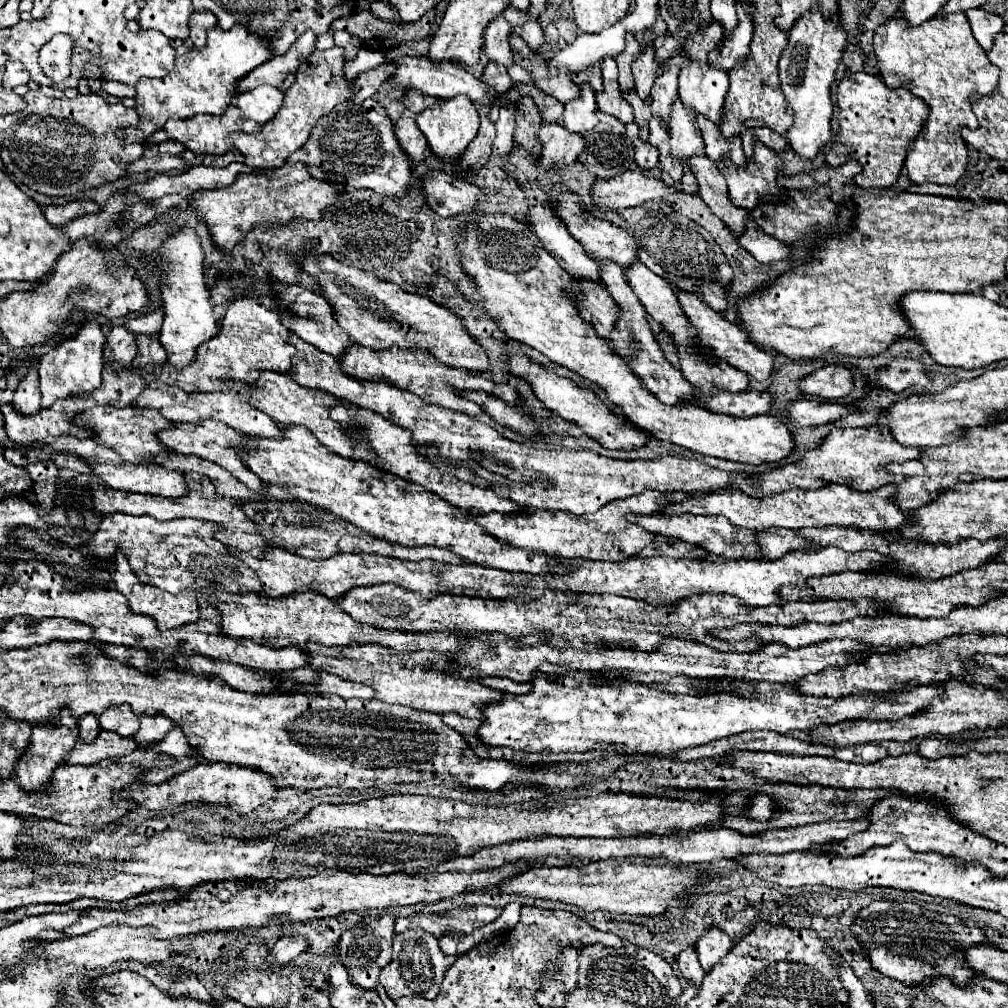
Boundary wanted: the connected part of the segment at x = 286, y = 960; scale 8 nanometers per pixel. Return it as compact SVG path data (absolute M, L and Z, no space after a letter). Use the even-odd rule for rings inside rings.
M284 936L284 938L280 938L280 940L270 948L270 954L274 956L274 964L286 966L286 964L290 964L298 954L302 954L304 948L306 948L304 936Z

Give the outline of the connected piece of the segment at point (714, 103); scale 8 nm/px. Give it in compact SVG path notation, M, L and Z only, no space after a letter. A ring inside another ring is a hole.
M688 62L680 70L680 100L696 116L708 118L714 126L722 124L728 74L708 62Z

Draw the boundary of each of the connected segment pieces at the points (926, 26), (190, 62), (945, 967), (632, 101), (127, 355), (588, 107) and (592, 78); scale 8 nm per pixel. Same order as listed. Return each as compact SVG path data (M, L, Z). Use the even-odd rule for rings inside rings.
M962 12L946 18L934 16L918 28L906 26L904 18L890 18L886 24L876 28L874 52L886 86L898 88L908 84L908 88L930 106L926 128L906 158L910 180L914 184L958 184L968 166L968 148L960 132L962 128L978 128L972 104L990 96L998 86L998 68L990 64L986 52L972 36L966 16Z
M240 24L232 30L222 30L218 26L210 28L208 42L202 50L190 50L184 56L176 56L174 68L164 78L142 78L136 84L138 96L138 116L140 126L138 132L132 132L124 138L122 146L144 142L150 134L164 128L168 118L192 118L196 114L220 114L232 104L234 98L234 84L250 70L260 66L262 62L270 60L270 52L260 36L246 32Z
M872 902L856 914L852 932L874 964L872 968L882 976L912 986L932 980L934 976L948 976L956 984L966 986L974 978L974 972L968 968L964 954L970 946L984 942L984 932L978 926L968 926L954 916L926 910L918 902Z
M636 92L624 94L624 98L626 98L628 104L634 108L634 116L636 116L636 122L638 122L638 126L640 126L640 140L646 142L646 140L648 140L648 122L650 122L650 118L652 118L652 114L650 114L650 102L640 100Z
M114 324L108 330L106 344L104 344L104 358L114 358L122 366L130 366L136 356L136 342L134 336L128 334L126 326Z
M582 88L582 96L578 100L572 100L570 104L564 106L564 128L572 134L586 134L590 130L594 130L594 126L598 124L596 118L596 96L594 92L590 92L590 88Z
M588 68L586 72L580 72L578 76L570 76L570 78L572 78L574 84L578 84L578 86L590 84L596 94L602 92L602 72L600 72L598 68Z

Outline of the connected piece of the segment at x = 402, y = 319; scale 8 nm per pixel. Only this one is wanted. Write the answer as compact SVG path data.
M310 256L310 260L304 260L302 268L310 276L318 278L322 286L322 296L334 308L340 326L350 336L354 336L358 344L368 346L372 350L388 350L390 346L398 346L402 350L430 352L436 360L450 368L468 374L488 372L488 352L468 334L468 330L462 324L462 318L456 316L452 310L438 306L424 296L404 292L398 284L380 282L370 272L344 266L332 256Z

